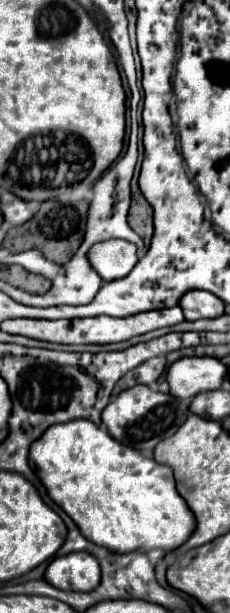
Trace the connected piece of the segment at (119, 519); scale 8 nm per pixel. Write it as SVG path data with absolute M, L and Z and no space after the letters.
M73 420L51 426L39 440L31 444L29 464L35 468L51 500L71 516L81 534L97 546L107 546L111 552L131 554L135 550L163 550L167 554L183 546L197 526L195 514L191 514L185 498L175 488L175 478L169 466L159 464L153 458L145 458L141 452L135 452L129 446L123 446L121 442L113 440L105 428L89 420Z

